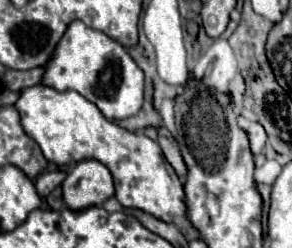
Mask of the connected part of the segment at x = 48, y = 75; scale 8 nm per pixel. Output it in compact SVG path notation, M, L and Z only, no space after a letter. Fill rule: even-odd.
M81 21L69 23L51 59L43 65L41 85L55 91L77 91L109 119L127 119L143 105L143 71L127 49L101 31L85 27Z

